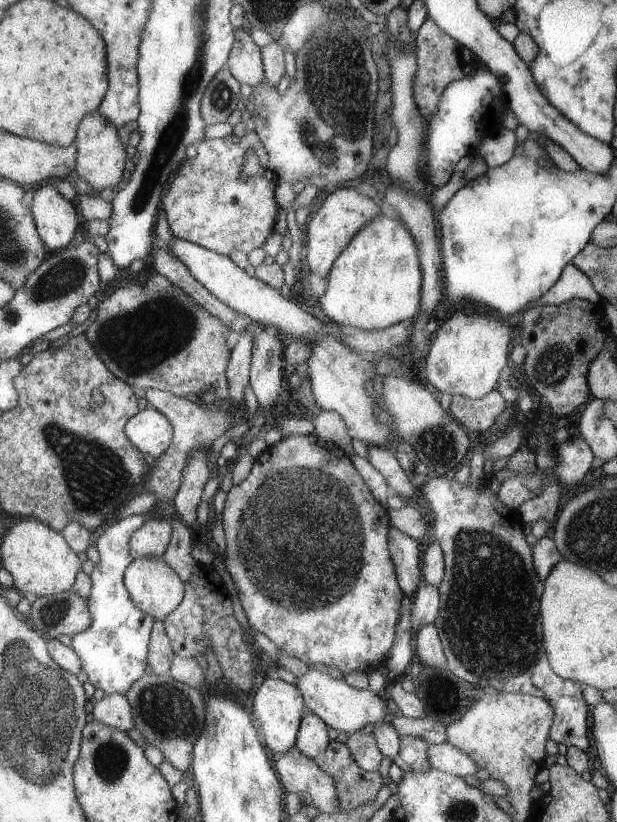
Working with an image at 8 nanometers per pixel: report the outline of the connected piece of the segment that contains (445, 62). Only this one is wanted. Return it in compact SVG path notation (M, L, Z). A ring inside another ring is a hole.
M426 16L416 34L416 67L418 70L414 78L412 95L423 118L428 118L438 110L438 103L446 86L463 78L463 72L461 72L463 66L457 66L457 62L461 62L459 52L455 50L457 41L440 29L432 18Z

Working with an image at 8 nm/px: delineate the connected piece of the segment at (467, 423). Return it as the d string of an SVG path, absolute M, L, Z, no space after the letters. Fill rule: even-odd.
M496 388L478 399L450 395L449 410L452 417L474 434L489 428L503 408L505 399Z

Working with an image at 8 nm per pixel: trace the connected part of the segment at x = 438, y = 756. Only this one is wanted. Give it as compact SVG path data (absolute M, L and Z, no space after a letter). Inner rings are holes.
M447 742L430 744L427 747L426 755L431 769L437 769L459 778L463 778L467 774L474 775L478 769L469 756Z

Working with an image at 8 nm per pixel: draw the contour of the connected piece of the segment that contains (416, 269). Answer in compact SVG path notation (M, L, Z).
M379 214L363 226L339 253L327 276L326 290L318 298L318 302L323 314L343 329L361 328L364 331L386 329L417 314L422 288L421 277L422 267L419 264L414 237L399 220L392 220Z

